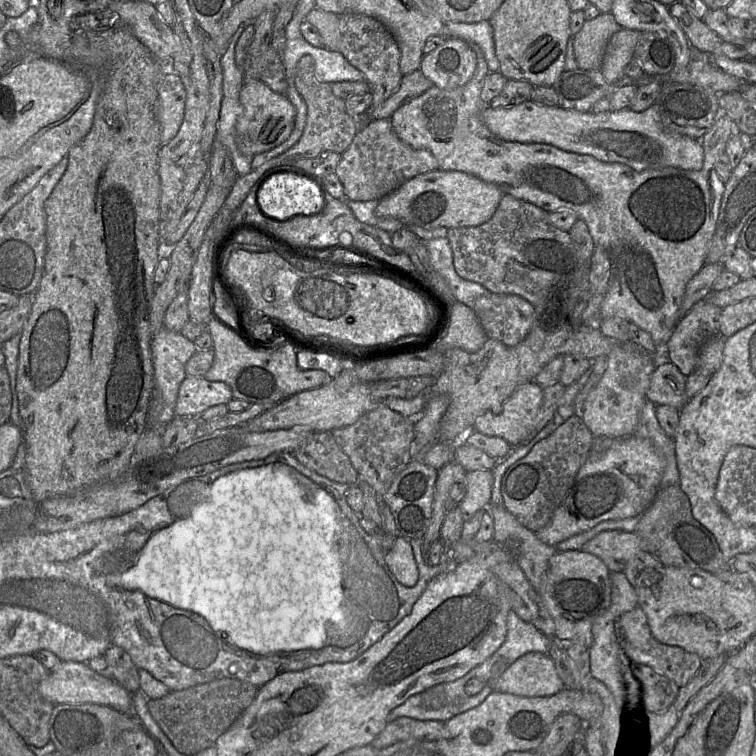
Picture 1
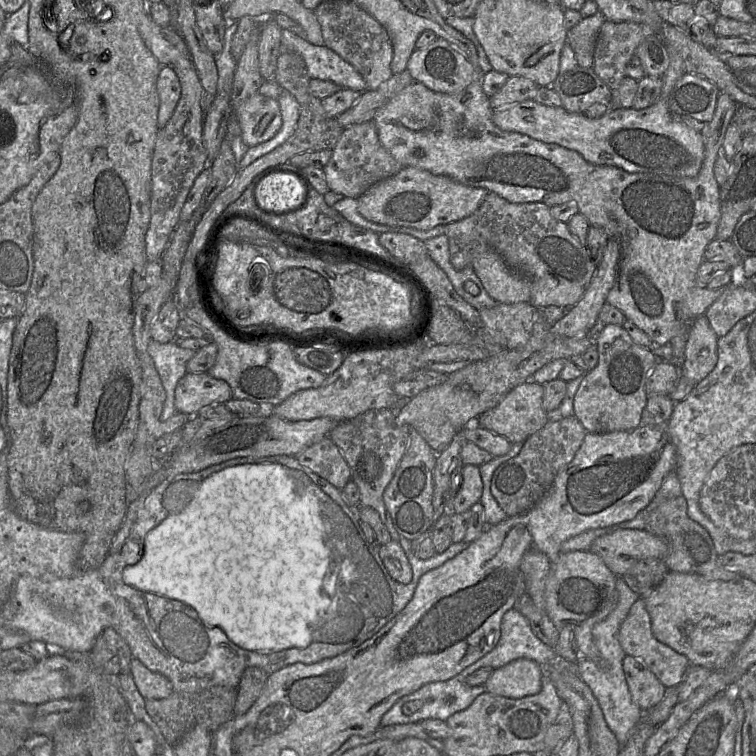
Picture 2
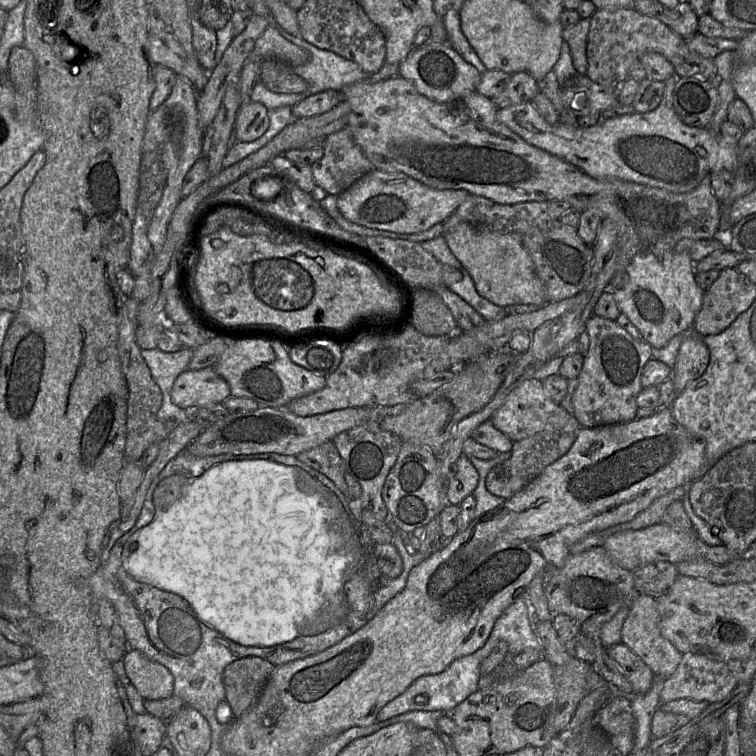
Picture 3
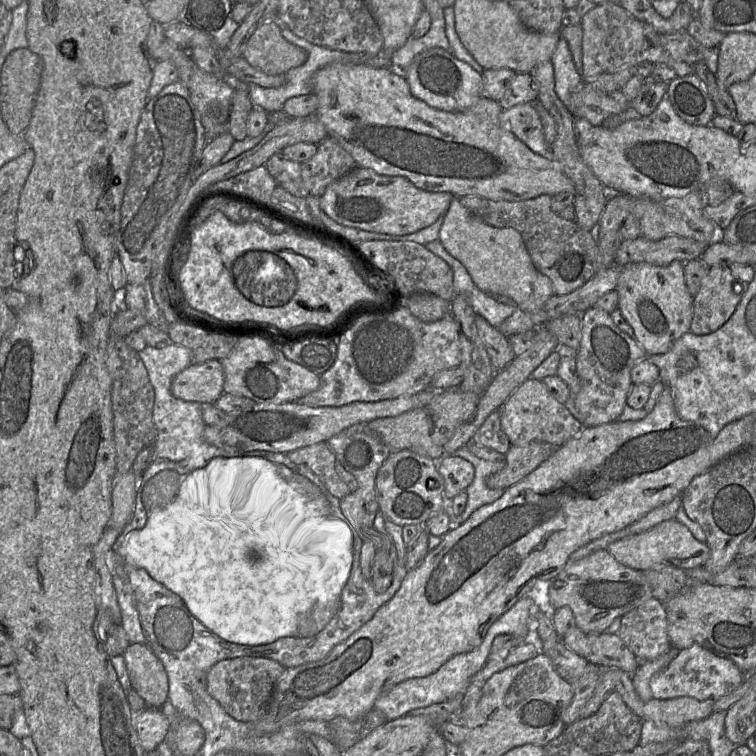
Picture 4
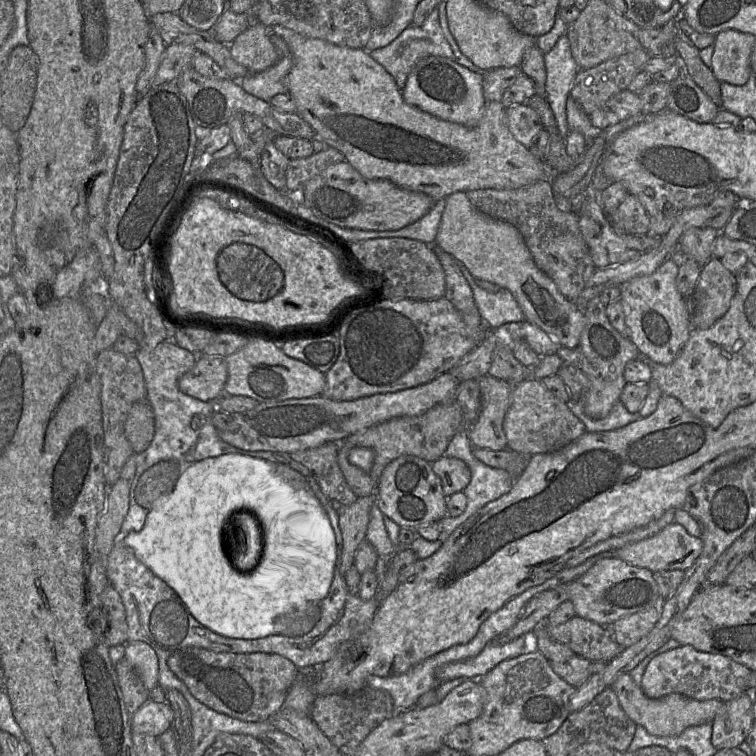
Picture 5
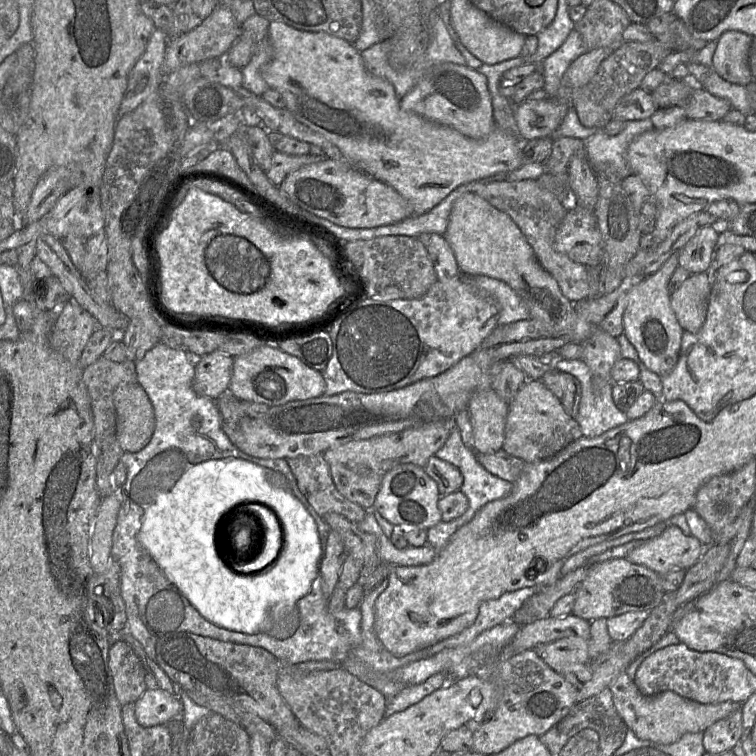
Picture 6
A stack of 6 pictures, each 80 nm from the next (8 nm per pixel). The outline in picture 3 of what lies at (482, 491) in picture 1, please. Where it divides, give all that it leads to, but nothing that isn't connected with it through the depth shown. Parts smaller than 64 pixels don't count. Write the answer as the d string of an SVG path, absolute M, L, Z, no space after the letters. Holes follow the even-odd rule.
M459 457L454 465L454 475L446 487L446 504L459 506L467 496L472 495L478 481L478 472L468 457Z

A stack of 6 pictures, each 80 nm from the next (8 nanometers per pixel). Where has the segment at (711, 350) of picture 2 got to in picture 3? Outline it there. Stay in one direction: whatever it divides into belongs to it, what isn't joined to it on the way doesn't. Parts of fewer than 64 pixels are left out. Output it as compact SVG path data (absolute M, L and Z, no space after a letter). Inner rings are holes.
M693 330L682 334L685 334L684 340L670 378L674 383L675 396L705 372L710 360L709 349L703 336L697 335Z

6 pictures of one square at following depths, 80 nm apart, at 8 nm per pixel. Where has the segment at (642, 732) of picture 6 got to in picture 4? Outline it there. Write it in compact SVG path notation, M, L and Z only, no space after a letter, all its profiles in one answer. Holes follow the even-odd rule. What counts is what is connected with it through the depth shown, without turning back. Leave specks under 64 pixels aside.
M625 672L618 676L615 691L641 720L652 720L674 728L708 718L715 703L714 700L698 701L686 696L665 700L652 698L644 702L635 691L632 676Z

